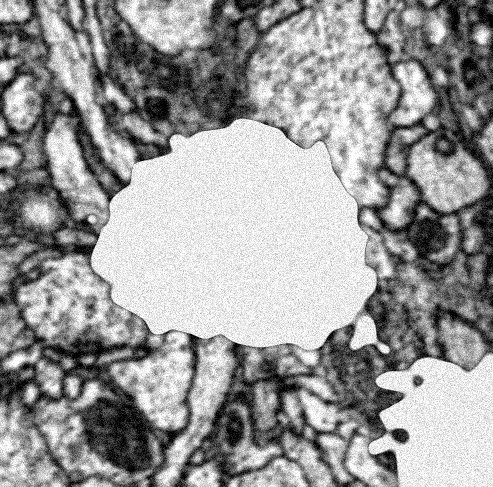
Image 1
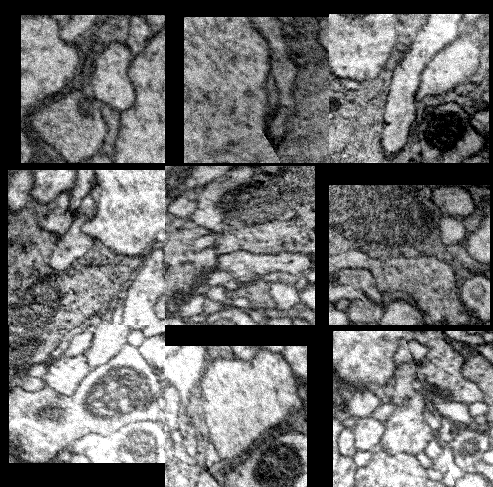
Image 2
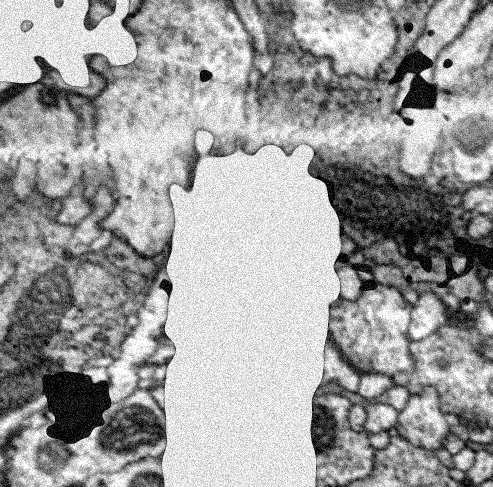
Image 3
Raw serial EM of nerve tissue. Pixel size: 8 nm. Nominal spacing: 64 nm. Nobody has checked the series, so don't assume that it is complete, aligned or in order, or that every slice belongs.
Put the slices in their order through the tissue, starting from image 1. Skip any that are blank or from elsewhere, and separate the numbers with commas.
1, 3, 2

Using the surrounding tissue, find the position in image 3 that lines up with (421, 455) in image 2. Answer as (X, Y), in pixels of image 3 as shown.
(439, 454)

